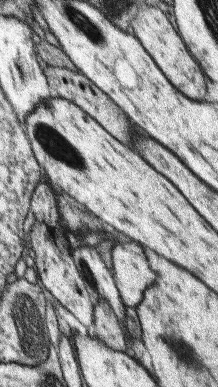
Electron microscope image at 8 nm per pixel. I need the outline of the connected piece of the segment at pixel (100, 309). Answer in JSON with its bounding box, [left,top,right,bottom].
[90,299,126,351]

